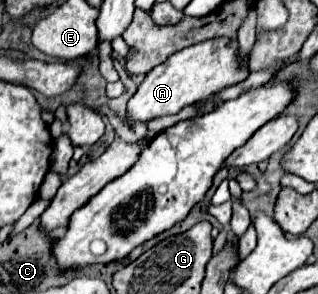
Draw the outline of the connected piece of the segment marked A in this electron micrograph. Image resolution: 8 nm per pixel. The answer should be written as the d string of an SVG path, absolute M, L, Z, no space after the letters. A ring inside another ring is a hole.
M212 38L198 42L172 54L164 64L156 66L150 74L146 74L138 92L128 102L128 116L136 122L148 122L156 116L176 114L184 106L206 100L212 94L246 80L248 74L250 68L240 54L236 38Z

